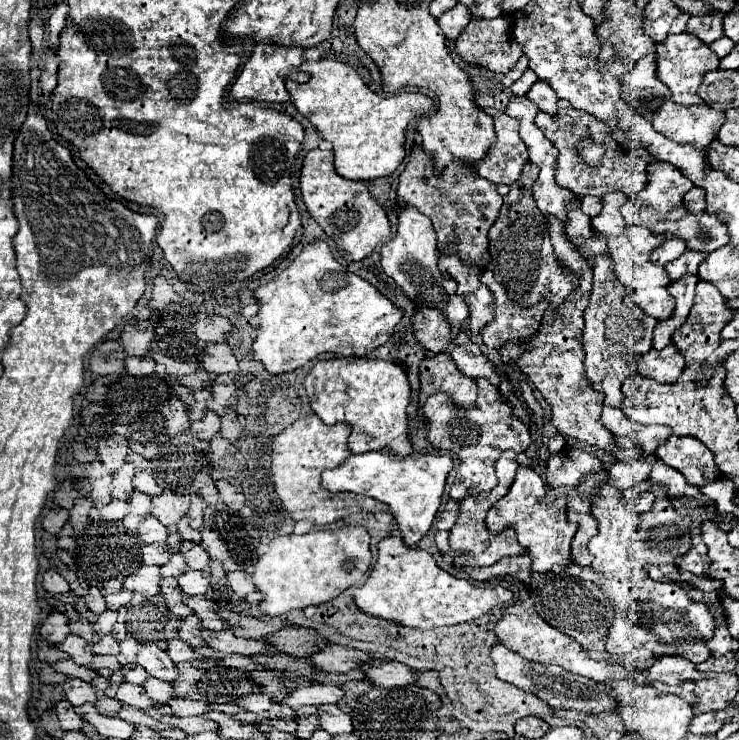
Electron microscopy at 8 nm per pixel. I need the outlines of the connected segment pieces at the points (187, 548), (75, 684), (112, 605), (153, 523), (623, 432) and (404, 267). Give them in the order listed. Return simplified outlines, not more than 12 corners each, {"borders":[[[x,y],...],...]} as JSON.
{"borders":[[[181,541],[179,551],[191,569],[207,569],[211,557],[201,545]],[[81,679],[63,683],[71,705],[95,703],[97,691]],[[119,591],[105,597],[107,607],[117,611],[131,599],[131,591]],[[155,517],[137,529],[145,543],[165,543],[169,531]],[[603,407],[601,423],[613,435],[637,435],[623,409]],[[399,209],[383,271],[415,303],[441,311],[457,337],[469,317],[439,271],[429,217]]]}

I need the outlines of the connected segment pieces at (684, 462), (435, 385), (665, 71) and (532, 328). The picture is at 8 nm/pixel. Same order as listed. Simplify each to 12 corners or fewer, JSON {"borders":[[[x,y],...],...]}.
{"borders":[[[671,435],[657,449],[663,463],[691,485],[723,477],[711,449],[695,437]],[[449,353],[419,367],[419,405],[451,393],[463,409],[475,405],[477,383],[455,367]],[[689,33],[657,45],[657,77],[679,105],[699,87],[719,57]],[[495,281],[481,283],[495,297],[495,317],[481,329],[489,349],[523,341],[539,329],[545,301],[521,307]]]}

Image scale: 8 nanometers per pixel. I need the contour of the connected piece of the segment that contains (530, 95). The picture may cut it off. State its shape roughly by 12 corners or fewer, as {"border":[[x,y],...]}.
{"border":[[535,81],[525,97],[539,111],[555,113],[559,97],[547,81]]}

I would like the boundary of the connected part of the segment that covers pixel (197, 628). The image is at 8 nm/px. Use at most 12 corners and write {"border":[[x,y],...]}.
{"border":[[183,617],[179,639],[203,647],[201,619]]}

